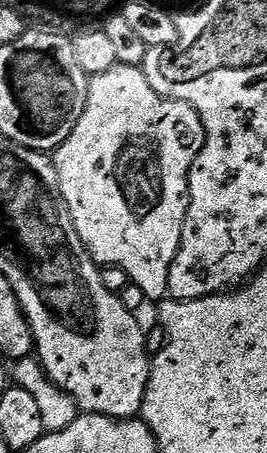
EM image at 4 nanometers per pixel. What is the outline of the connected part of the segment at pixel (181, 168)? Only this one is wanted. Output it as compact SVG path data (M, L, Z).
M118 64L111 67L111 71L103 71L99 75L89 78L89 94L87 95L87 105L83 107L83 115L79 115L79 123L75 123L75 131L71 131L71 135L67 135L65 142L52 154L51 160L57 172L57 191L60 200L73 225L73 230L79 235L86 251L93 256L98 266L114 265L122 269L128 275L130 282L143 291L146 302L160 303L166 300L169 292L171 263L175 263L175 255L179 251L183 223L189 206L189 172L204 145L205 128L201 117L190 105L159 95L155 91L155 87L151 87L151 83L147 83L144 68Z

